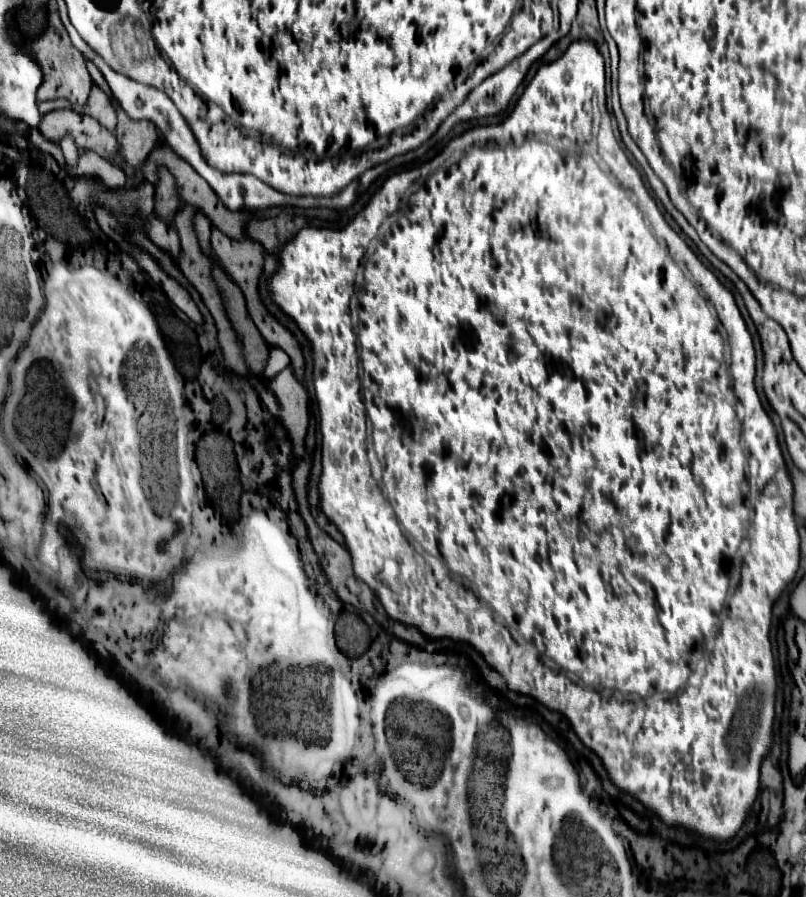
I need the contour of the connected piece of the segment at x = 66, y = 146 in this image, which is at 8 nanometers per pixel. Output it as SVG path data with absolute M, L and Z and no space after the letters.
M63 139L63 141L61 141L61 149L63 149L65 161L67 161L69 165L77 163L77 155L79 155L79 149L77 149L77 145L73 143L73 139Z

